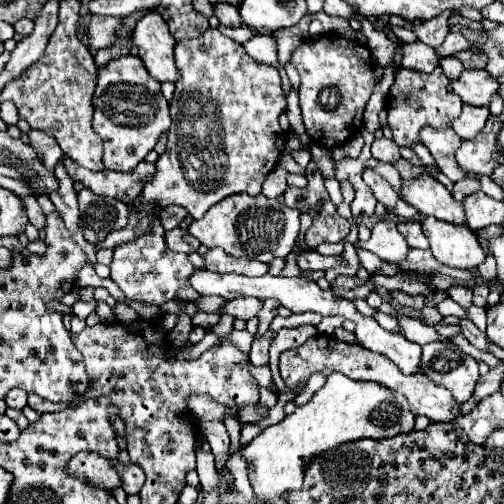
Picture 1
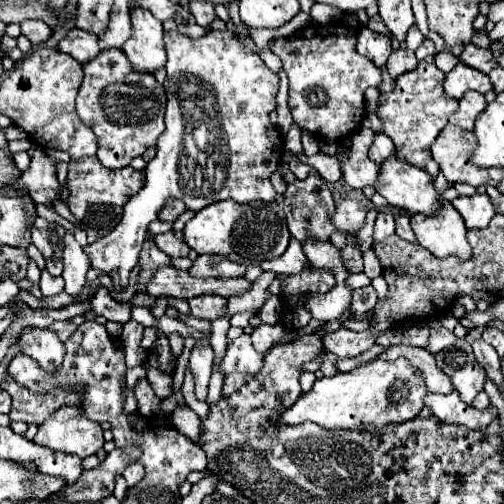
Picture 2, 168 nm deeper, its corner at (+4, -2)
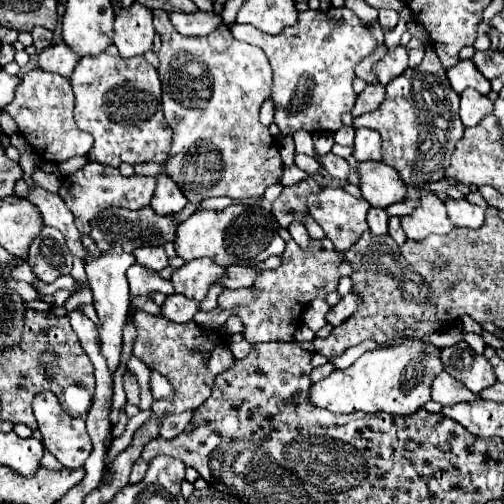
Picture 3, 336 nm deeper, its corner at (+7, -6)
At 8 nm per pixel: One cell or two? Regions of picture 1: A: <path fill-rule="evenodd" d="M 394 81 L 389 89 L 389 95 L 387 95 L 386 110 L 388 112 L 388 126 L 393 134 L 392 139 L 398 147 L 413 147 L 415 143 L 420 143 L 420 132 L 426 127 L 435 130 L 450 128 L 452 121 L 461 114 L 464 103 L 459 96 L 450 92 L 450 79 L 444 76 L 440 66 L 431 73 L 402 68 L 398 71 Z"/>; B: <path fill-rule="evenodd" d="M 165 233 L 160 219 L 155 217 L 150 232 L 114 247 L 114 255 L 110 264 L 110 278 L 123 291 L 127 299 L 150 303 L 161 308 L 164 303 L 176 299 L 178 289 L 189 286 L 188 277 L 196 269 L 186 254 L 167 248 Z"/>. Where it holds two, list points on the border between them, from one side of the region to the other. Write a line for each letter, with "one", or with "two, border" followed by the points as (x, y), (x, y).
A: one
B: one

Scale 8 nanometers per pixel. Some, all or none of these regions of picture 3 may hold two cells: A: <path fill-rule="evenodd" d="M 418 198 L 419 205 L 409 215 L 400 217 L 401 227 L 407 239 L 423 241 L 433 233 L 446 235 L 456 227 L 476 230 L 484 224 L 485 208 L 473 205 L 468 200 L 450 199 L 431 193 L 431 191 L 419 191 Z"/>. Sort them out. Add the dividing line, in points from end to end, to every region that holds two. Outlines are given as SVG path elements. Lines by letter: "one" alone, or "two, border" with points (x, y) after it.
A: two, border (444, 197), (443, 202), (448, 218), (455, 227)

